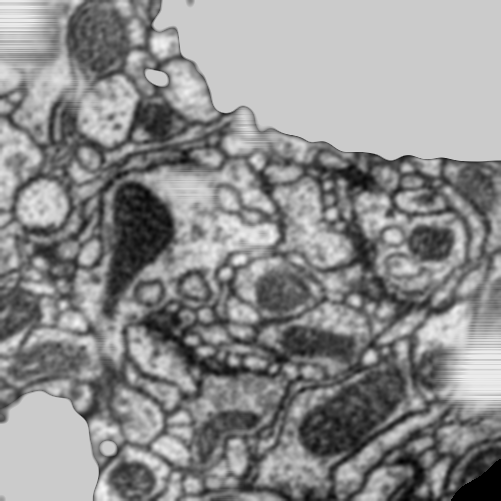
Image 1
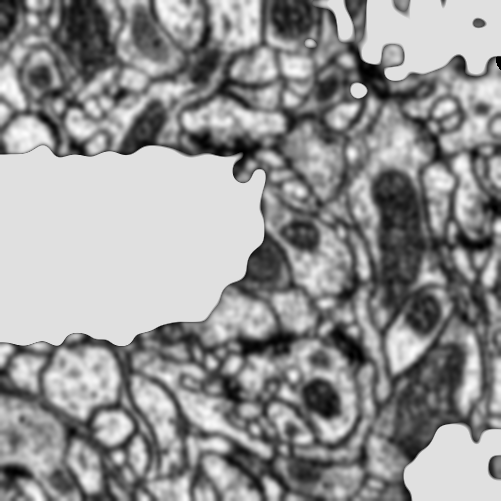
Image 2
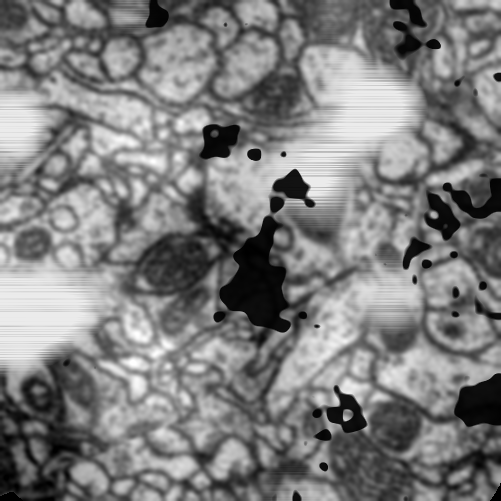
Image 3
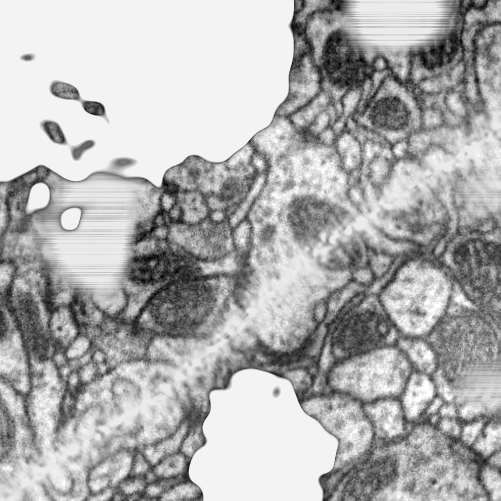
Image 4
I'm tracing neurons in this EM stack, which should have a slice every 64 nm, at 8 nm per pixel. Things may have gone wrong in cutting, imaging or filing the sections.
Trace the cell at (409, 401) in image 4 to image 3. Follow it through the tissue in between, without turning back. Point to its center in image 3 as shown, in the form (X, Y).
(254, 12)

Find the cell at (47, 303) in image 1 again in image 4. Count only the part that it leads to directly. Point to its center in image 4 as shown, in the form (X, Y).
(347, 147)

